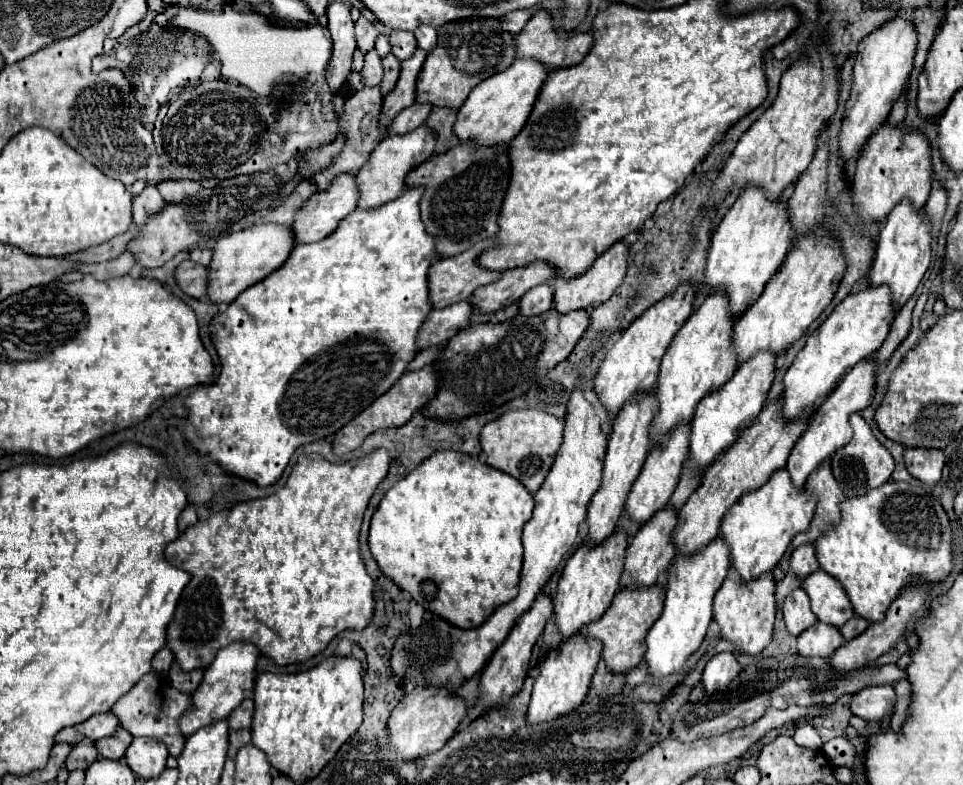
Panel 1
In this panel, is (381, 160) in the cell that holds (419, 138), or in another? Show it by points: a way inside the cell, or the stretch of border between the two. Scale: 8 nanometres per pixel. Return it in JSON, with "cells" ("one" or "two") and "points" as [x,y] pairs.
{"cells":"one","points":[[388,163]]}

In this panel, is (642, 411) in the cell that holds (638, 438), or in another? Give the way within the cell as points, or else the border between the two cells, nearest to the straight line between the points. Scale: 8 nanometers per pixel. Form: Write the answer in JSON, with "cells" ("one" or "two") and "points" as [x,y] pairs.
{"cells":"one","points":[[639,432]]}

